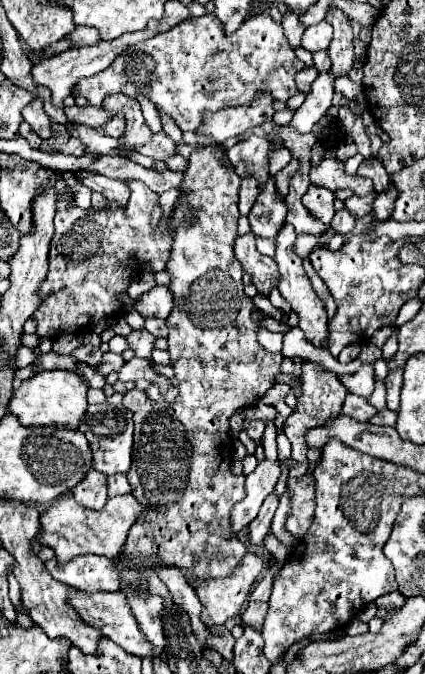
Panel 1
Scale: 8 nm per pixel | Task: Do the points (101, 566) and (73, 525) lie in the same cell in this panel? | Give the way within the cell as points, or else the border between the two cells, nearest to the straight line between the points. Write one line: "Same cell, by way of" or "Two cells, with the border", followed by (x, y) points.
Two cells, with the border (55, 558), (57, 563), (63, 566), (72, 559), (75, 559), (75, 557), (87, 554), (103, 555), (103, 557), (113, 560)

